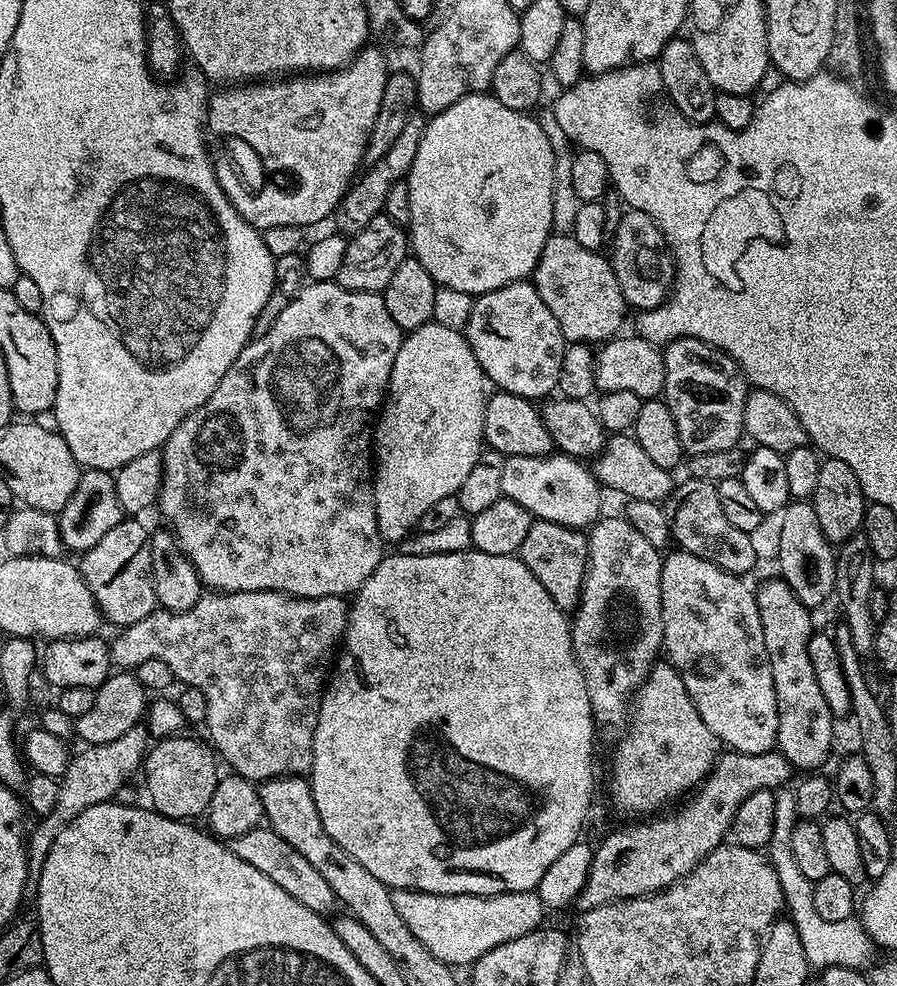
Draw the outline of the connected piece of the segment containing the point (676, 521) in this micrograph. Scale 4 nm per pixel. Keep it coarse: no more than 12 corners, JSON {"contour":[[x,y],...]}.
{"contour":[[691,478],[666,501],[672,540],[732,575],[754,566],[749,533],[715,484]]}

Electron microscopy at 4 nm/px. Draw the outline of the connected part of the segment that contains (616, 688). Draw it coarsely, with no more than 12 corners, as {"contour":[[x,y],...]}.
{"contour":[[623,515],[587,533],[572,649],[601,729],[664,642],[661,549]]}

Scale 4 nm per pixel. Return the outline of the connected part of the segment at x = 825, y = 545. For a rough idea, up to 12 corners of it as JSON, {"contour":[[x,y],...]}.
{"contour":[[811,503],[785,508],[781,574],[810,610],[833,595],[836,552]]}

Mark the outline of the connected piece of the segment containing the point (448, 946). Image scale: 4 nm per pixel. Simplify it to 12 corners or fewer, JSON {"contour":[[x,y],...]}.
{"contour":[[535,891],[392,892],[410,934],[449,966],[545,923]]}

